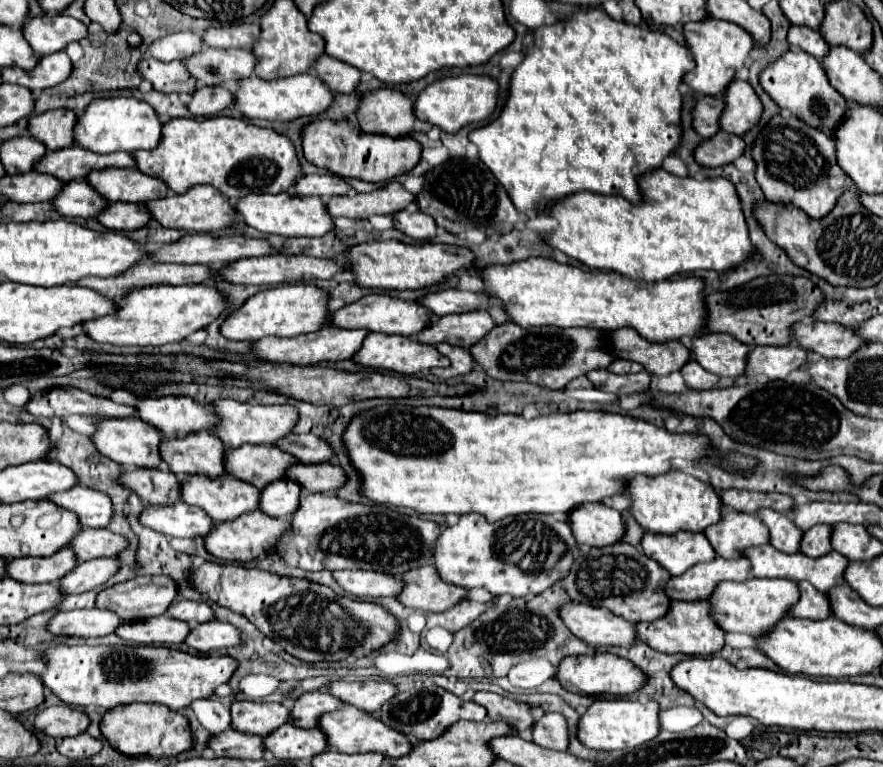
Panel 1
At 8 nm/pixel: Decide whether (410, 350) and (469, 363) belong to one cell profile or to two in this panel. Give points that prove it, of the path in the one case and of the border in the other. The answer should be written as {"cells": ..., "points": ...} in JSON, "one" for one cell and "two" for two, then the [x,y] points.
{"cells":"two","points":[[430,371],[435,368],[446,368],[451,365],[448,357],[442,355],[438,351],[438,349],[436,349],[436,346]]}

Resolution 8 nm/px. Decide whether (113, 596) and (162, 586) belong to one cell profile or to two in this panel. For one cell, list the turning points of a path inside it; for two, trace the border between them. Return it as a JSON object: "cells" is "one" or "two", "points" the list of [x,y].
{"cells":"one","points":[[160,595]]}

